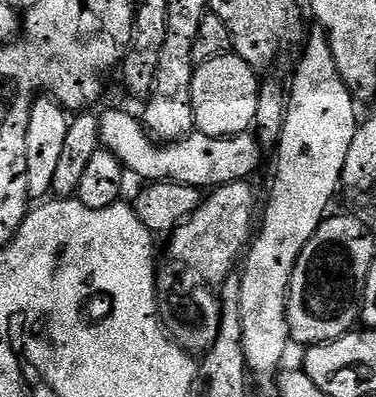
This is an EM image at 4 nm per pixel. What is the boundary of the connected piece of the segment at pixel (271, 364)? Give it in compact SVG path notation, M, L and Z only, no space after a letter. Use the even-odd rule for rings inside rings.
M314 29L310 40L306 43L306 48L302 51L302 60L294 71L294 84L291 82L288 87L286 120L276 148L278 168L274 171L274 188L270 191L270 200L267 203L265 200L264 210L260 215L260 226L245 252L244 262L241 264L242 271L240 267L244 353L246 366L253 374L255 371L258 375L272 374L273 376L283 366L281 363L286 355L286 343L291 342L290 326L286 316L286 299L290 296L292 273L298 254L304 249L304 245L308 245L308 241L312 241L316 229L331 210L329 207L334 194L342 187L342 170L344 161L348 161L348 145L352 145L352 137L357 133L360 122L360 114L358 115L354 106L356 106L355 97L342 80L340 69L336 67L325 31Z

